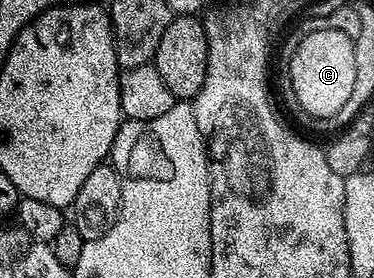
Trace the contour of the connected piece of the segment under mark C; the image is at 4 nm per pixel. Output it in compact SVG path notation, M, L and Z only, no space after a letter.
M340 31L312 32L301 40L288 61L288 67L288 85L295 92L296 100L304 112L314 118L336 116L348 96L352 96L352 84L356 84L354 40Z

